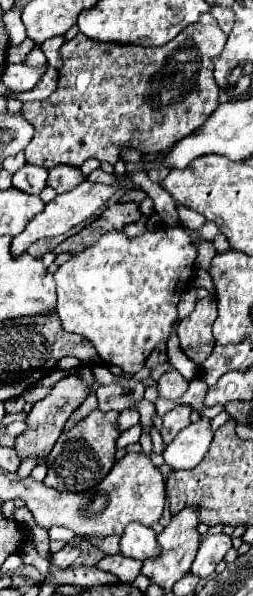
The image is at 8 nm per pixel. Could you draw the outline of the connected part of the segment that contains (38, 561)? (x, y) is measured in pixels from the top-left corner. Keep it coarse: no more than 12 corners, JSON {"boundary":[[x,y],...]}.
{"boundary":[[26,541],[19,556],[46,578],[49,562],[38,555],[33,543]]}

